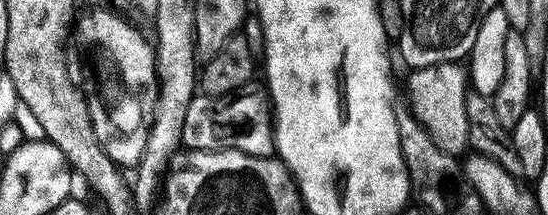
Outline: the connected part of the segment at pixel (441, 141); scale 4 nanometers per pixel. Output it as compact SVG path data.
M446 61L443 65L430 65L408 72L407 101L409 111L425 127L427 134L441 147L441 151L459 155L468 148L471 128L465 115L465 99L469 92L469 78L462 64Z

